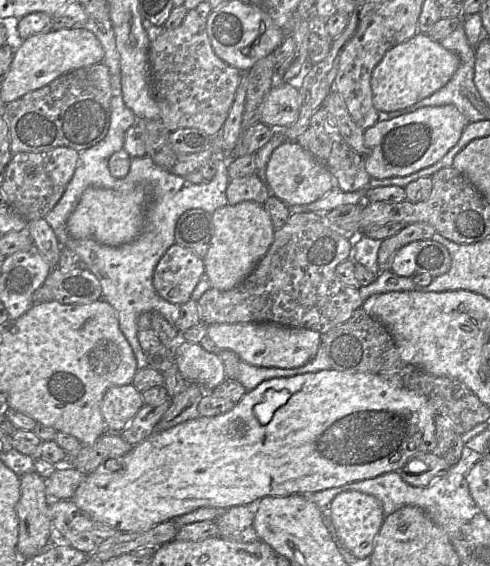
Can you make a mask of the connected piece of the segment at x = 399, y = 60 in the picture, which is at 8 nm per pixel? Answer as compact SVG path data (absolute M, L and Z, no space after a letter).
M417 33L409 40L390 48L371 77L373 105L379 113L408 108L431 96L452 78L460 64L459 57L427 34Z

